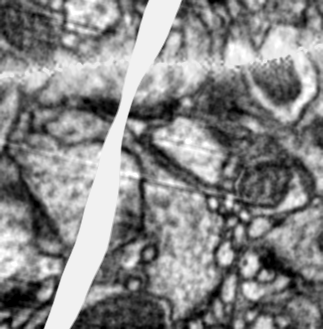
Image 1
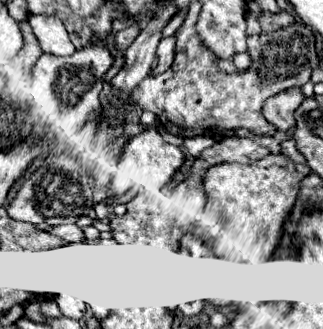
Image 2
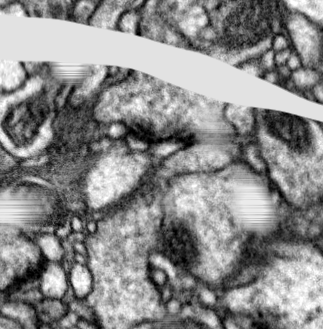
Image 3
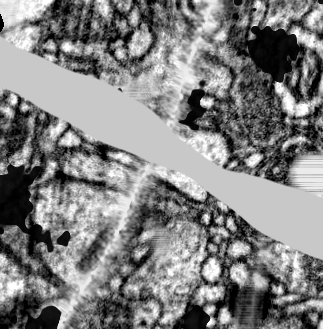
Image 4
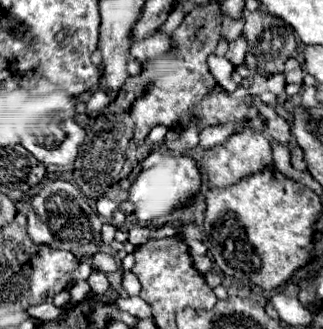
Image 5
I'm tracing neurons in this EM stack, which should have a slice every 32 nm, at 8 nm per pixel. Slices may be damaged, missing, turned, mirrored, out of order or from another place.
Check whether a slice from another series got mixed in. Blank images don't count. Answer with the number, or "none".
none

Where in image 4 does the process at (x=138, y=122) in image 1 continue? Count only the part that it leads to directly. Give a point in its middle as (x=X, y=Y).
(x=124, y=157)

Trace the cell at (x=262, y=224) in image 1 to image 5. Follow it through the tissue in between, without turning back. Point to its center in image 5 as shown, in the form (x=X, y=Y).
(x=103, y=262)

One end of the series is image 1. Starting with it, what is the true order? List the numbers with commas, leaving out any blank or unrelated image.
1, 2, 3, 4, 5

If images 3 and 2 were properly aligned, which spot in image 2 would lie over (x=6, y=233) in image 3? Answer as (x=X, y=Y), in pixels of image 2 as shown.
(x=23, y=228)

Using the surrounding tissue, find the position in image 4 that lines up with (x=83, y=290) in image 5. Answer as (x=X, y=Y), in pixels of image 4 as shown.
(x=256, y=279)

